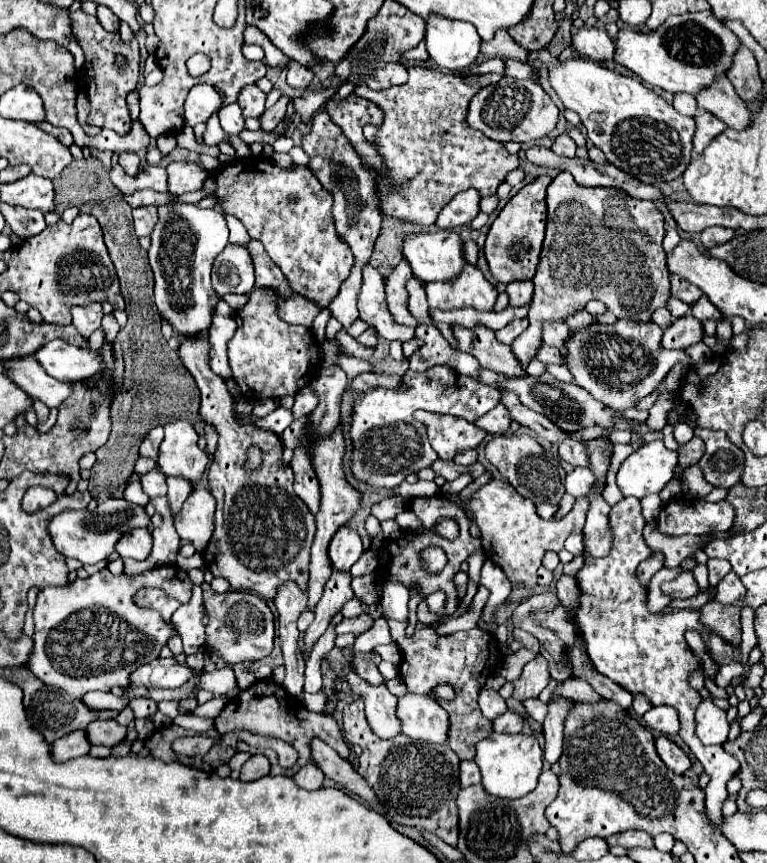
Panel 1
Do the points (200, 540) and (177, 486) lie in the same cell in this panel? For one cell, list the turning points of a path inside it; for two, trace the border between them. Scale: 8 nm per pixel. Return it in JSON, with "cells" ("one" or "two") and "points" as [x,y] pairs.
{"cells":"two","points":[[173,514],[178,513],[178,511],[182,508],[184,501],[186,501],[186,499],[190,496],[190,493],[195,489],[195,487]]}

